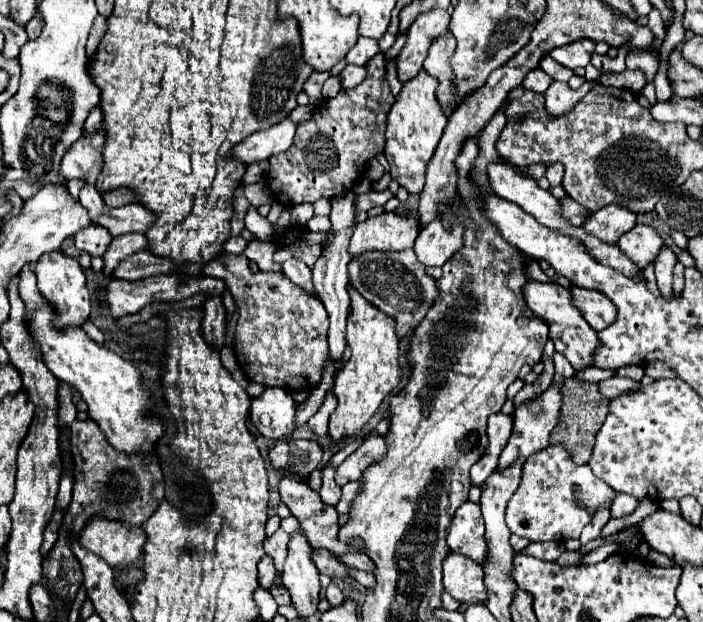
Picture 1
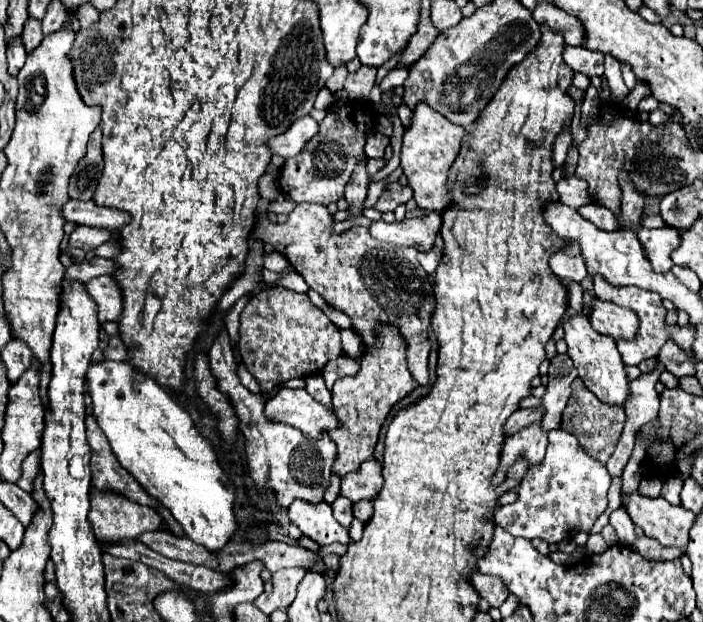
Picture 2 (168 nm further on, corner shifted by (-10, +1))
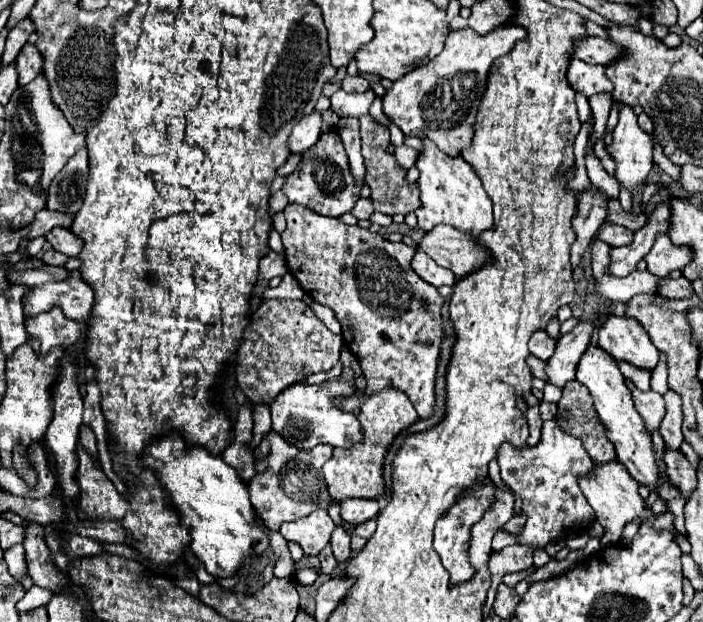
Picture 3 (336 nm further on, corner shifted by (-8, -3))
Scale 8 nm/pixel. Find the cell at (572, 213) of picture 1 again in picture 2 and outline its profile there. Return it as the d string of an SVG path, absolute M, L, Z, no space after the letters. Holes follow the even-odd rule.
M586 203L586 205L578 207L578 213L580 213L584 219L592 221L598 229L604 229L604 231L614 231L614 229L620 229L620 227L616 225L614 215L610 215L610 209L602 207L602 205Z

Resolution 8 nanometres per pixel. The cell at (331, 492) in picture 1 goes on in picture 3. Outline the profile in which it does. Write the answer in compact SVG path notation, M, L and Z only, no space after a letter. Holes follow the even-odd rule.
M342 527L334 529L332 539L330 539L330 547L332 547L334 559L338 565L342 565L350 559L350 535Z

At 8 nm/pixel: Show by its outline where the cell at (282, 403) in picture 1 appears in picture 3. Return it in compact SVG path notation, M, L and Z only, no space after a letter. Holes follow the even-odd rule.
M332 377L318 385L294 383L270 405L272 431L282 435L282 439L286 439L290 445L306 451L314 449L320 443L328 443L332 447L354 447L362 441L360 421L354 413L348 413L334 403L336 399L346 399L352 393L356 393L354 379L346 381L342 377Z

